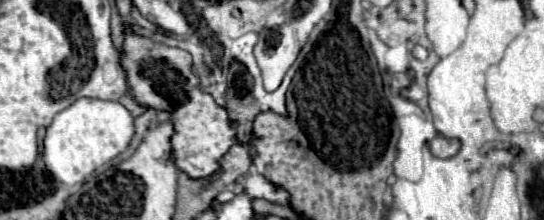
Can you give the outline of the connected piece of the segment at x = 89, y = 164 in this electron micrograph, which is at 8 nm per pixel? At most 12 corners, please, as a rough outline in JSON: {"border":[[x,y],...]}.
{"border":[[83,98],[53,118],[43,160],[85,182],[125,152],[133,116]]}

